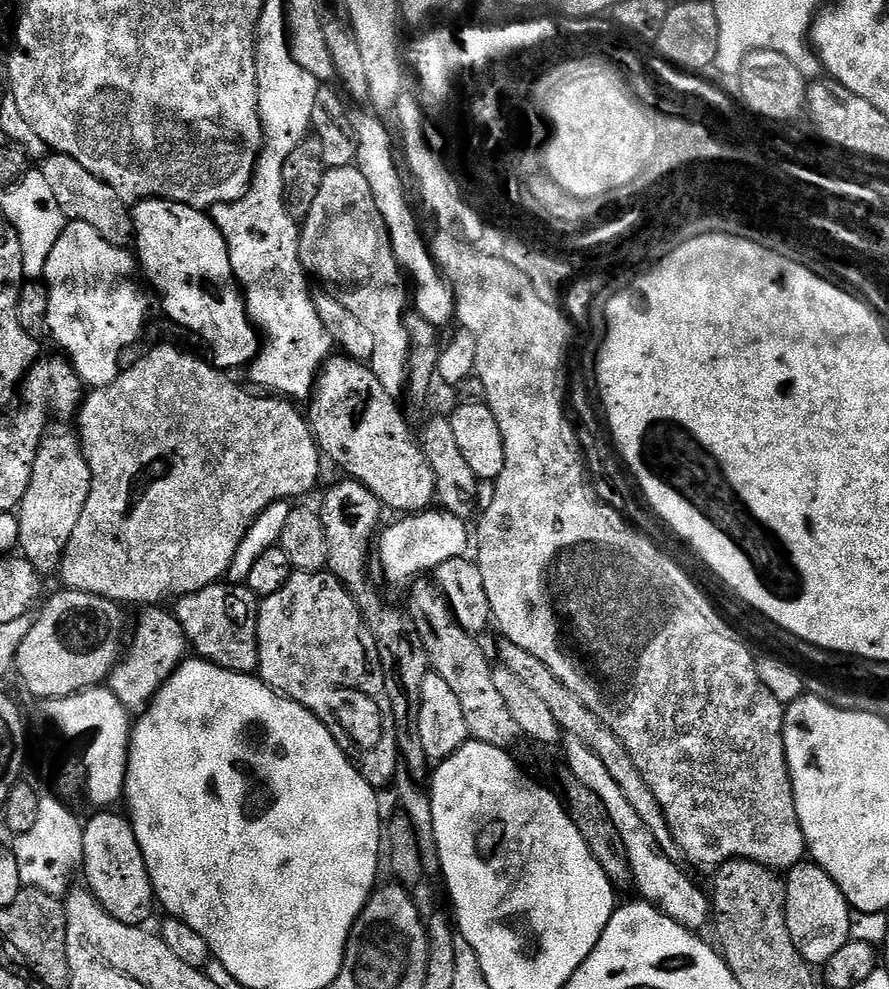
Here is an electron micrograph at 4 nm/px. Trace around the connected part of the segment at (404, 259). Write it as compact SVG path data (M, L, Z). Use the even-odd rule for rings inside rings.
M356 111L360 112L353 114L352 124L350 123L357 144L355 163L366 178L366 182L370 182L370 190L374 190L374 202L378 202L378 214L382 214L388 227L394 258L401 273L410 281L410 300L413 305L416 303L415 315L426 318L426 322L430 322L437 330L443 329L443 324L453 323L456 296L440 267L432 261L429 241L426 236L424 240L419 226L416 225L416 216L408 205L407 194L404 193L404 180L396 169L395 158L392 157L392 136L388 133L387 126L378 117L371 116L376 115L371 111Z

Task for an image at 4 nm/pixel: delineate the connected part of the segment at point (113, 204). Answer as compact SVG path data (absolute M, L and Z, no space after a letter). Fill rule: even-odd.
M52 152L44 157L38 170L46 178L58 206L62 206L65 218L69 221L86 222L86 226L94 226L94 230L98 230L98 234L102 234L106 242L119 248L128 248L133 243L134 229L129 205L125 204L122 198L118 198L118 194L114 194L114 190L106 186L106 182L90 174L86 166L74 162L74 158L66 154Z

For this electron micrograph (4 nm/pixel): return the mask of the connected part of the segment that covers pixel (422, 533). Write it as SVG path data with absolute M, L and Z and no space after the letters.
M425 510L397 520L400 521L389 532L381 531L378 536L380 568L396 588L407 589L411 581L435 573L442 562L450 562L450 558L463 556L469 551L469 525L450 512Z

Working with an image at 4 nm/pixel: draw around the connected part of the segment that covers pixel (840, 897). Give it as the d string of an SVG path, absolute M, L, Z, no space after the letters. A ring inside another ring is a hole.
M812 860L800 861L790 868L785 884L787 929L790 938L810 966L823 966L851 939L851 904L837 883Z

